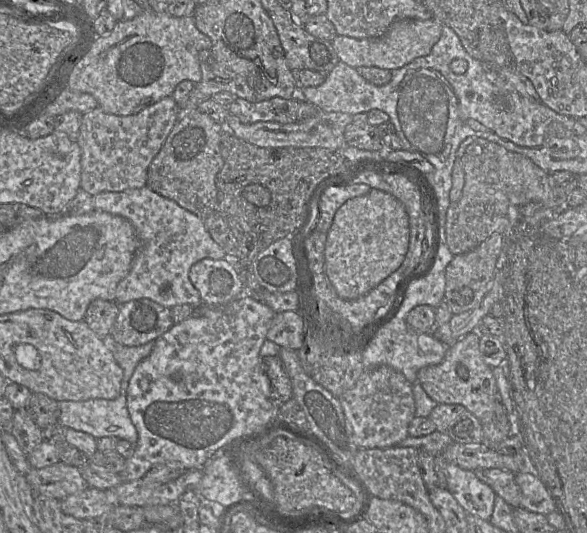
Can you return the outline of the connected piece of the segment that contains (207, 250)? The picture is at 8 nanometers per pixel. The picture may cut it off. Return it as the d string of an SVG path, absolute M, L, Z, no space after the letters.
M148 186L122 192L101 192L93 196L93 201L94 210L128 220L139 239L129 273L116 288L115 302L118 305L144 298L169 309L182 304L201 305L200 293L189 278L190 268L202 259L220 260L226 254L212 239L203 220Z

